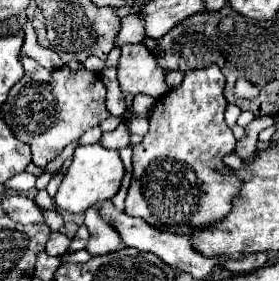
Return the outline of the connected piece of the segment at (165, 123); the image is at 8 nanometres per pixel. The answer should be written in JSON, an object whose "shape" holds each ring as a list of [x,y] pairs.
{"shape":[[[211,63],[203,69],[189,69],[183,83],[157,101],[147,135],[139,145],[133,145],[133,163],[137,159],[139,165],[133,165],[133,179],[125,199],[127,215],[177,235],[207,229],[229,215],[243,183],[235,175],[223,175],[227,167],[223,157],[235,153],[237,145],[223,117],[227,107],[223,89],[225,75]]]}

